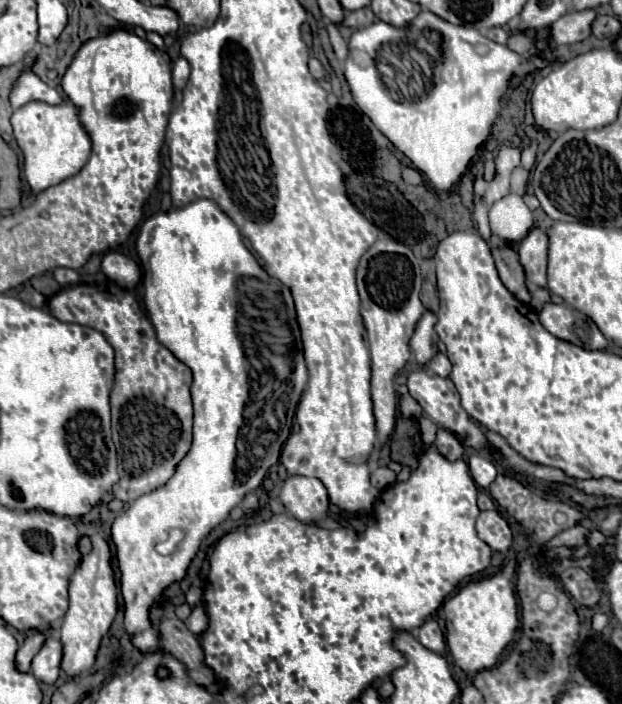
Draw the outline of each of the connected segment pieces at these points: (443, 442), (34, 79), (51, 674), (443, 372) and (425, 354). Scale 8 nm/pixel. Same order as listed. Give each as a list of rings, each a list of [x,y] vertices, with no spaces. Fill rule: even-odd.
[[[439,428],[437,430],[437,440],[435,440],[439,452],[449,458],[449,460],[457,460],[463,456],[463,444],[459,442],[459,438],[455,434],[451,434],[449,430]]]
[[[25,56],[21,62],[21,74],[19,78],[13,82],[13,88],[9,92],[9,102],[13,108],[21,108],[27,102],[39,100],[39,102],[47,102],[47,104],[61,104],[63,98],[55,88],[49,88],[35,72],[31,72],[33,64],[35,64],[35,56]]]
[[[47,638],[39,654],[31,662],[33,676],[43,684],[55,684],[59,678],[59,662],[61,662],[61,642],[55,638]]]
[[[437,354],[437,356],[429,362],[429,368],[431,368],[437,376],[447,378],[449,372],[451,372],[451,362],[449,362],[449,358],[447,358],[445,354]]]
[[[427,310],[421,316],[421,320],[417,322],[415,332],[413,332],[411,340],[409,340],[409,348],[411,348],[411,354],[413,354],[417,364],[427,364],[439,352],[439,348],[437,348],[439,338],[437,338],[437,334],[433,330],[435,322],[437,322],[437,316]]]

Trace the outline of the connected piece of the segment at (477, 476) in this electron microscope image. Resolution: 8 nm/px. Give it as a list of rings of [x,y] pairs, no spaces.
[[[473,454],[467,464],[469,464],[469,472],[471,472],[473,480],[481,488],[487,488],[497,476],[497,466],[487,454]]]

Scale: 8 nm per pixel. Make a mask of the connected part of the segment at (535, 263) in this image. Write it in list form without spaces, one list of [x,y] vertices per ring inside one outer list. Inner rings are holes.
[[[533,228],[517,246],[519,262],[527,274],[527,282],[547,288],[547,236],[543,228]]]

